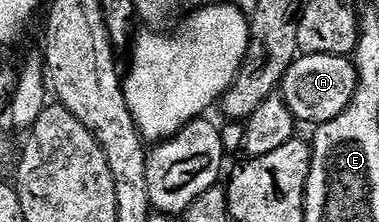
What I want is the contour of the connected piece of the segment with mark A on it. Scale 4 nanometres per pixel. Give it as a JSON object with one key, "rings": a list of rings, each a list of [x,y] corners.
{"rings":[[[333,54],[298,56],[281,84],[281,95],[298,122],[320,125],[344,113],[356,99],[358,89],[356,64],[348,57]]]}

